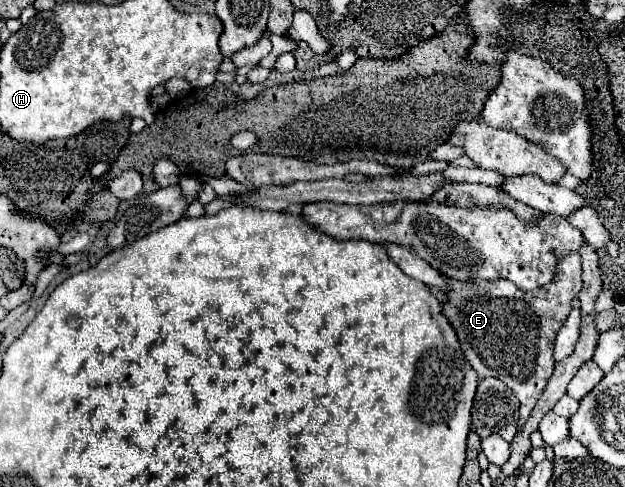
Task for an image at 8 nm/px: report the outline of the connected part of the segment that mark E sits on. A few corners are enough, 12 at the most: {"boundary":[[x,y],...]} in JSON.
{"boundary":[[580,255],[532,293],[448,279],[442,313],[480,379],[528,419],[548,379]]}

